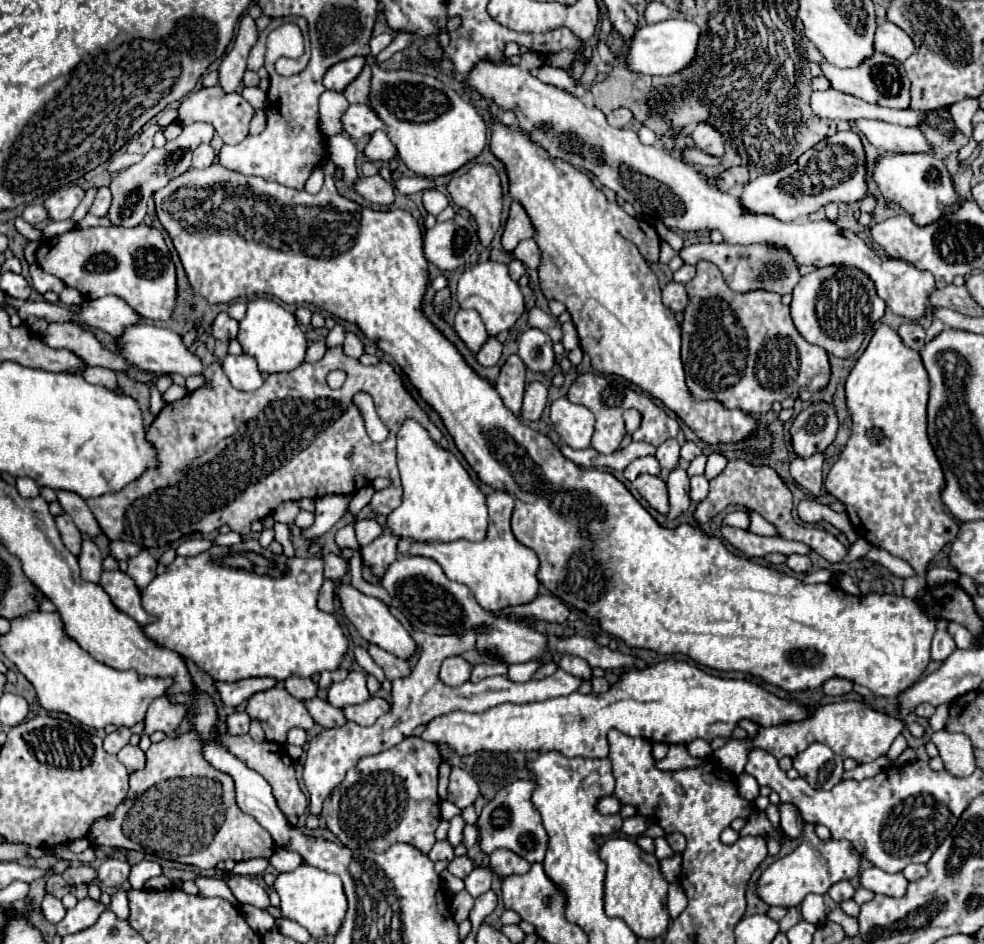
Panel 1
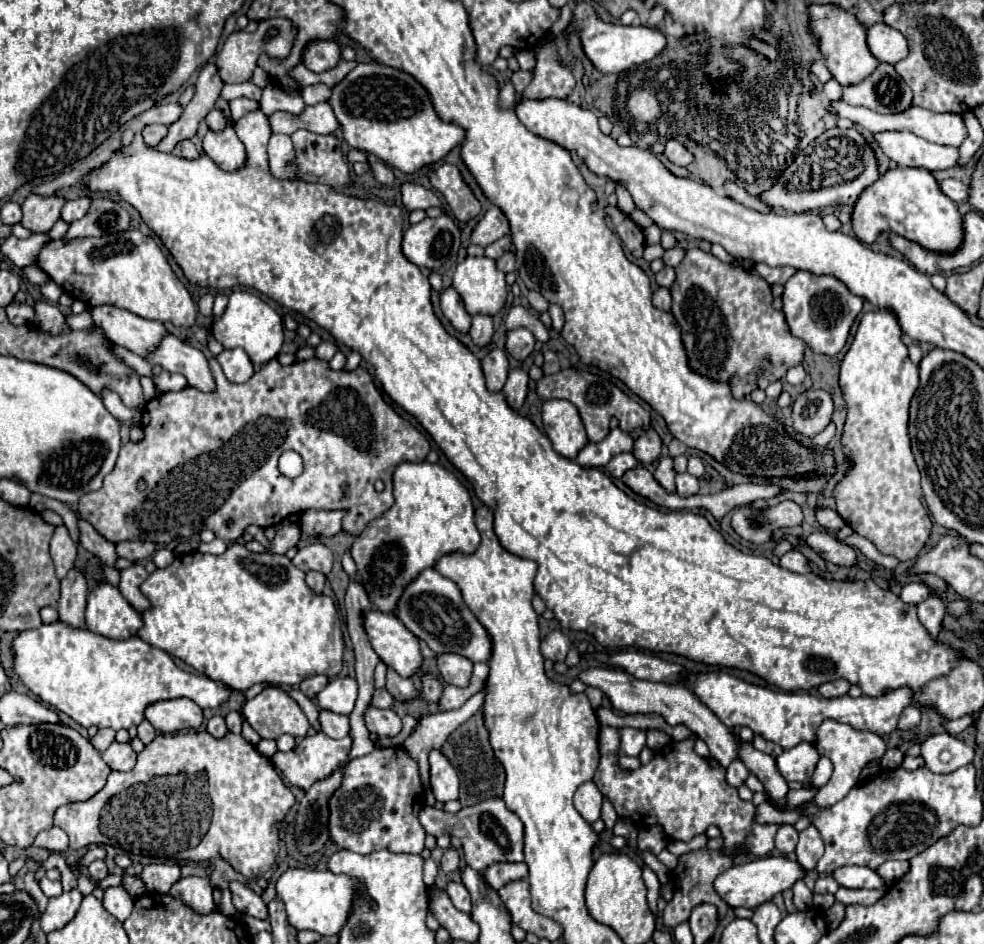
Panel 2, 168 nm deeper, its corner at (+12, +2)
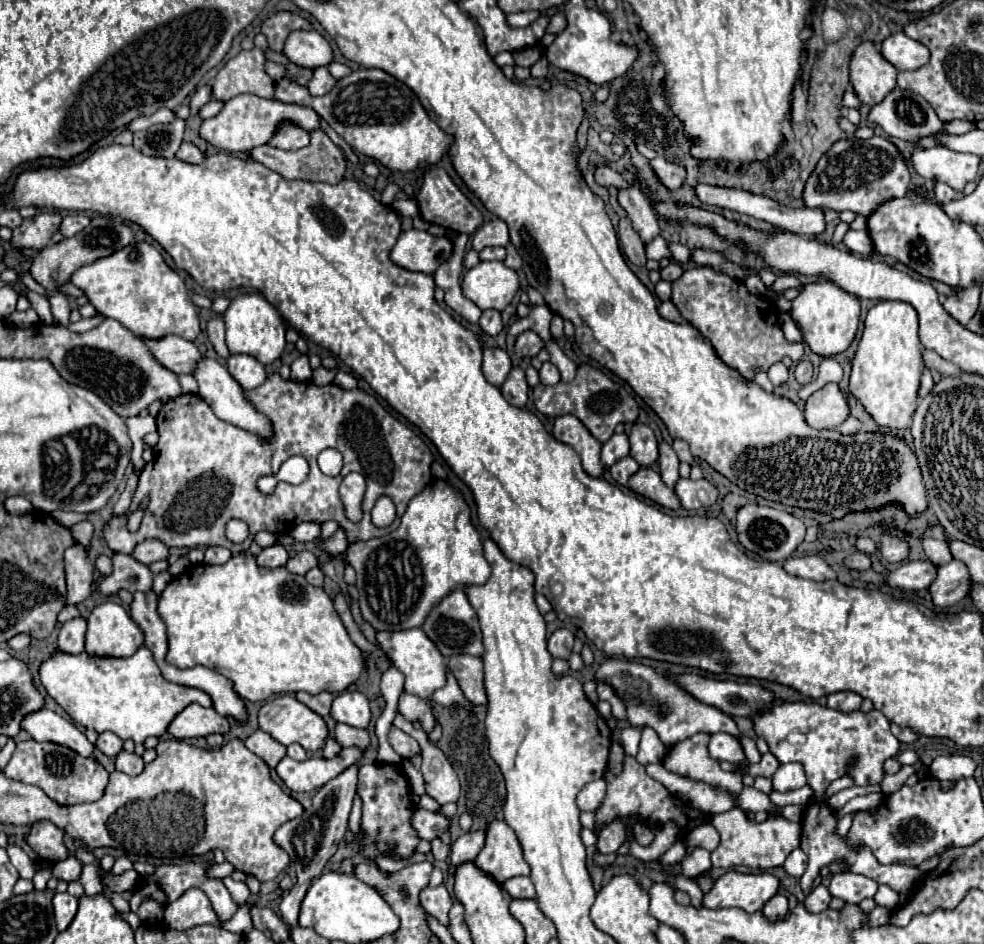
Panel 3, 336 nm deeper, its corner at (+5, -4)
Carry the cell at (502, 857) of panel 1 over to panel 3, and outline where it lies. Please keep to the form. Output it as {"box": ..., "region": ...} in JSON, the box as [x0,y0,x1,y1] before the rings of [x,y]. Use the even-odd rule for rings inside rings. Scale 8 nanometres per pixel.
{"box":[503,876,535,898],"region":[[[513,876],[503,882],[503,888],[511,898],[535,898],[535,886],[529,876]]]}

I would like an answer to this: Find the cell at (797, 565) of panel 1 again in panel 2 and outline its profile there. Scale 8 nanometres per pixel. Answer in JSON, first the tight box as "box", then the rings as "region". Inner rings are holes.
{"box":[780,550,812,574],"region":[[[790,550],[786,552],[782,558],[780,558],[780,566],[790,570],[790,572],[796,572],[796,574],[810,574],[812,568],[810,568],[810,560],[798,552],[798,550]]]}

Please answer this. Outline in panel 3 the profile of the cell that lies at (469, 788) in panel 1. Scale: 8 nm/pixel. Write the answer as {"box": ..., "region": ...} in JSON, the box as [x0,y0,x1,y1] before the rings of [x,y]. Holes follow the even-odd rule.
{"box":[393,712,461,806],"region":[[[397,712],[393,724],[397,728],[401,728],[403,732],[407,732],[409,736],[413,736],[421,746],[421,754],[423,754],[421,772],[423,772],[423,778],[425,778],[427,794],[431,798],[435,798],[441,806],[447,804],[447,802],[457,802],[459,792],[461,792],[459,778],[457,778],[453,766],[449,764],[449,760],[445,758],[445,754],[433,742],[429,742],[427,732],[423,728],[415,730],[413,724],[401,712]]]}

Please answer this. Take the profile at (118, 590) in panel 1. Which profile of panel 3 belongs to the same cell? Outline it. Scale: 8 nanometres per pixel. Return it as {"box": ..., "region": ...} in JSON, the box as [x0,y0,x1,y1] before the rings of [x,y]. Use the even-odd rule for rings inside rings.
{"box":[85,604,143,656],"region":[[[99,604],[87,618],[87,624],[85,650],[97,656],[131,656],[143,646],[143,630],[121,604]]]}

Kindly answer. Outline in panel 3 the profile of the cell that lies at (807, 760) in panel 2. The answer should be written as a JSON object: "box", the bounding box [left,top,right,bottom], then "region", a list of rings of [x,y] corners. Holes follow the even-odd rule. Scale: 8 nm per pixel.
{"box":[773,762,807,792],"region":[[[799,762],[781,764],[777,768],[777,772],[773,774],[773,788],[777,792],[797,790],[797,788],[803,788],[805,784],[807,784],[807,776],[805,776],[803,764],[799,764]]]}

